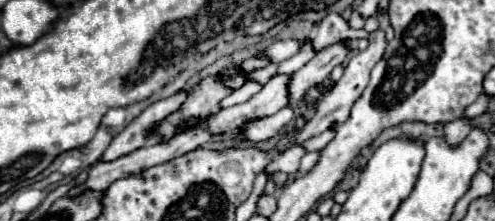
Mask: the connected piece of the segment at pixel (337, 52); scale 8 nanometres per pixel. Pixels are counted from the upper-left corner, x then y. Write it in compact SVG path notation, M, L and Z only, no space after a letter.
M341 42L317 52L301 70L291 74L291 78L289 78L289 102L299 104L303 100L303 96L309 90L313 90L313 86L319 86L331 74L331 70L347 58L347 54L349 54L349 48L343 46Z

